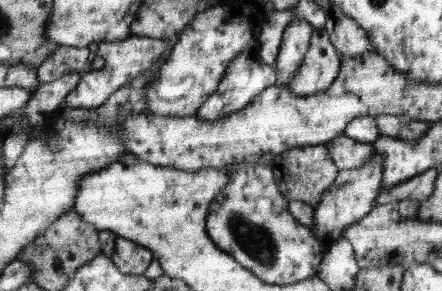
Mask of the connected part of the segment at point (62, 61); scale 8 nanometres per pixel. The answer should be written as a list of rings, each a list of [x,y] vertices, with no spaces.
[[[60,46],[37,68],[38,78],[44,84],[59,80],[66,72],[83,73],[92,57],[88,47]]]

